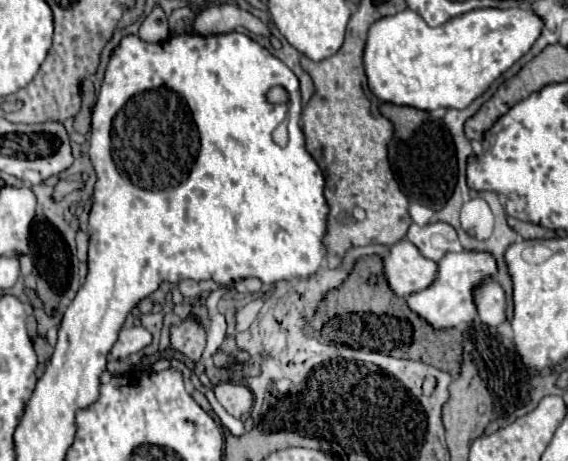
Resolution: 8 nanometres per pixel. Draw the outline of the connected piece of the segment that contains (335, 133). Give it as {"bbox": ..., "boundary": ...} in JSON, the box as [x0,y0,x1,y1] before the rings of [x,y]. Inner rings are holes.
{"bbox":[301,34,411,268],"boundary":[[[367,34],[345,38],[339,52],[321,62],[301,56],[301,66],[315,84],[315,94],[303,106],[301,122],[307,150],[325,172],[325,200],[329,214],[323,244],[329,268],[335,268],[351,246],[377,242],[391,246],[393,242],[399,242],[411,224],[411,216],[407,214],[409,202],[401,194],[387,160],[387,142],[393,136],[393,126],[385,116],[371,108],[371,102],[365,96],[367,78],[361,60],[365,36]],[[355,206],[361,206],[367,212],[365,222],[355,222],[351,218],[351,208]]]}

